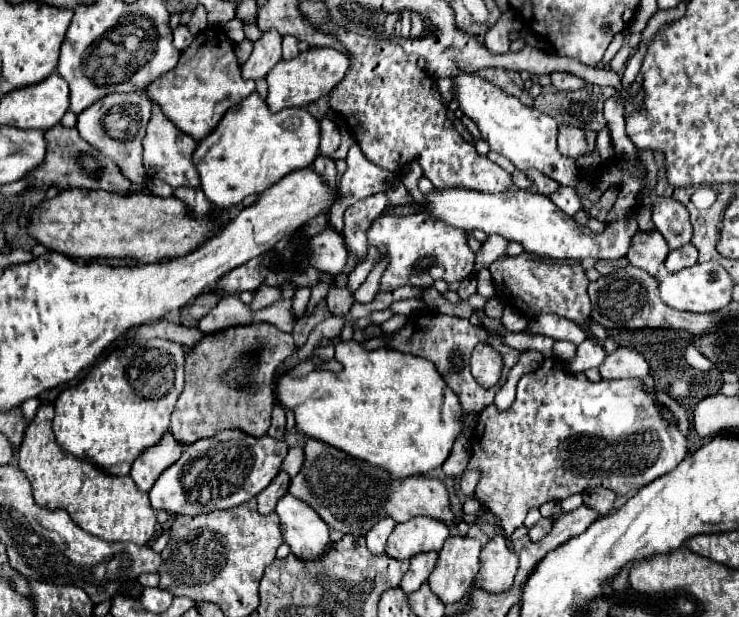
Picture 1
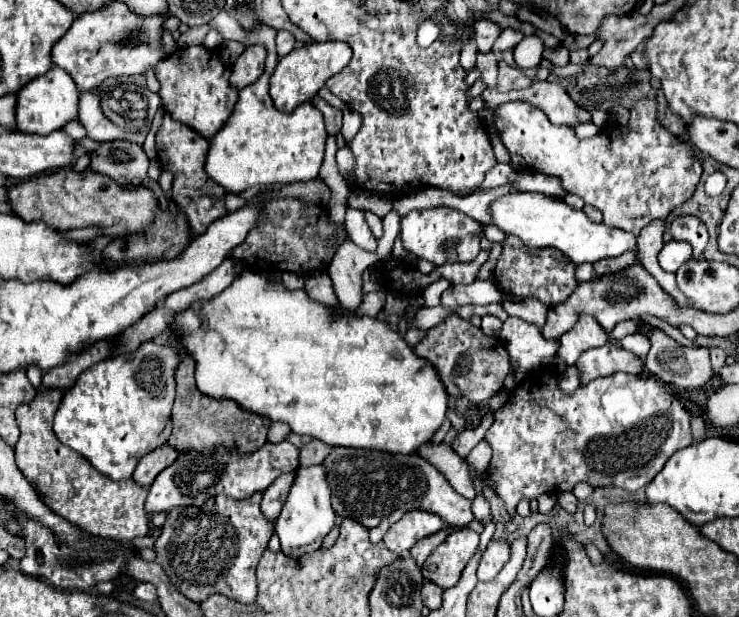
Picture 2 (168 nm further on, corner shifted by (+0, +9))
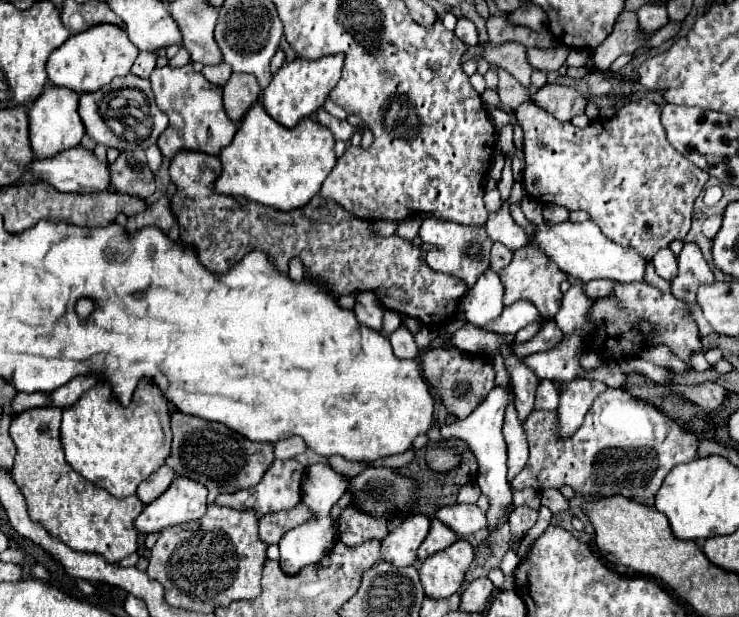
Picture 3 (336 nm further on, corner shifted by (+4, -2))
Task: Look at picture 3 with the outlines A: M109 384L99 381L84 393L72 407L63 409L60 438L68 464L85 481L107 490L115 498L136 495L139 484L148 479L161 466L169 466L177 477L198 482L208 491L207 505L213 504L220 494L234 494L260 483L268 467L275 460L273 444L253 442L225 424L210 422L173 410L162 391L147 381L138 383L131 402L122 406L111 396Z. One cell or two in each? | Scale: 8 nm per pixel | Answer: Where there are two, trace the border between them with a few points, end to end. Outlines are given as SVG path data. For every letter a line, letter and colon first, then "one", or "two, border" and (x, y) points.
A: two, border (172, 409), (170, 413), (172, 438), (170, 453), (165, 459), (166, 464)

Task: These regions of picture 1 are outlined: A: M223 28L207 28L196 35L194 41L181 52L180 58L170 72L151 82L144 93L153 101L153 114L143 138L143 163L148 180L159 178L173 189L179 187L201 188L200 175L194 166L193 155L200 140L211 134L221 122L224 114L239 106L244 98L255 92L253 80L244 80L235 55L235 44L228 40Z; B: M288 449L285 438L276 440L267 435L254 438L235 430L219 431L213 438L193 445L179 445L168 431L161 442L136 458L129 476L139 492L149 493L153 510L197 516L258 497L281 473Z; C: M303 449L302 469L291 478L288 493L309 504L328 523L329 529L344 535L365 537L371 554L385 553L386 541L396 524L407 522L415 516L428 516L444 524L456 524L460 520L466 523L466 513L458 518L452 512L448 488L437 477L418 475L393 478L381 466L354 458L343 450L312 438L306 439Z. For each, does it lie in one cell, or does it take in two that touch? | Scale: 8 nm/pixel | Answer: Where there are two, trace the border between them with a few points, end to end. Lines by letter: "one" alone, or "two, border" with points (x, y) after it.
A: two, border (153, 103), (175, 124), (197, 143)
B: two, border (185, 445), (179, 457), (155, 480), (149, 492)
C: two, border (397, 522), (394, 519), (382, 518), (365, 536)

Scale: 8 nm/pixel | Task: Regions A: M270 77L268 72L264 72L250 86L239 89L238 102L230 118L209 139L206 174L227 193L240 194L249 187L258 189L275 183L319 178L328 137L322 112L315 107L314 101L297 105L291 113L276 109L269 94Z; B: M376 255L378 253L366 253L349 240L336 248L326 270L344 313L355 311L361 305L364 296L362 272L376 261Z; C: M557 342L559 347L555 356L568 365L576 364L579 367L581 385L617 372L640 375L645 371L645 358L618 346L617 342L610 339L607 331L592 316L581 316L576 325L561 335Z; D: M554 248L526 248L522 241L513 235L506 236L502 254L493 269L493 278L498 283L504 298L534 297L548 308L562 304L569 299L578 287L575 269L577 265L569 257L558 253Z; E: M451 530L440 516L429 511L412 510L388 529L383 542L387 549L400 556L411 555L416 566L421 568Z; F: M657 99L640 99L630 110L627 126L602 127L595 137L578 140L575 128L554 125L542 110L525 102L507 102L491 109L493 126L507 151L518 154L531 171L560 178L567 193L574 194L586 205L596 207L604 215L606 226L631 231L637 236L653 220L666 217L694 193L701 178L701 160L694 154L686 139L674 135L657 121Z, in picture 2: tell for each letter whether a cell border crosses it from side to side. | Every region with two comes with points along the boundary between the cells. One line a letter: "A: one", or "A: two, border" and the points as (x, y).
A: one
B: one
C: two, border (610, 340), (601, 346), (588, 348), (577, 359), (576, 363)
D: one
E: two, border (444, 525), (436, 532), (420, 538), (409, 549), (409, 553)
F: one

